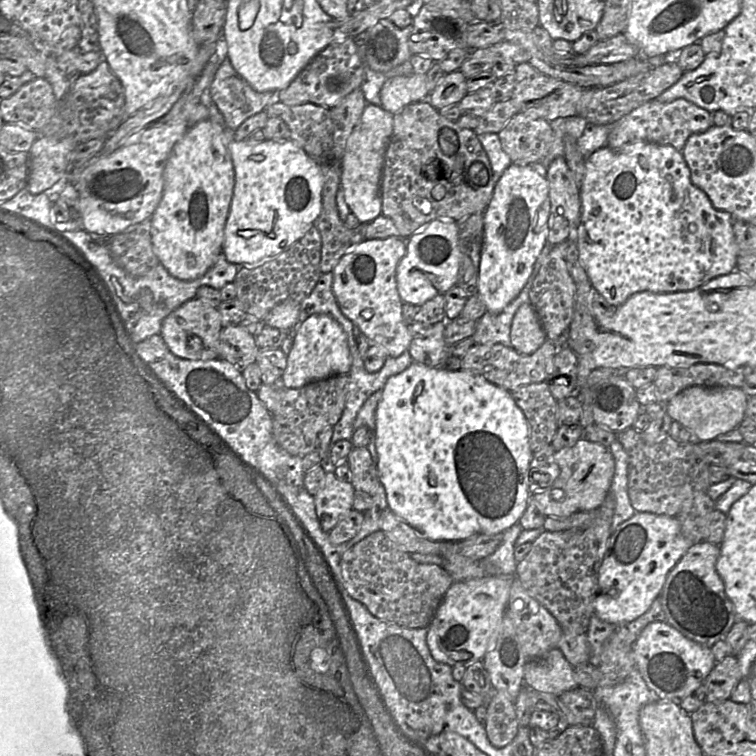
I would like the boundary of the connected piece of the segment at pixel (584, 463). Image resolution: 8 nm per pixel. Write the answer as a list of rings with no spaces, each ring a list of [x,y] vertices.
[[[579,439],[572,446],[556,451],[553,462],[559,474],[544,492],[532,494],[537,508],[546,517],[567,517],[580,511],[598,509],[608,495],[615,473],[615,460],[609,448]]]

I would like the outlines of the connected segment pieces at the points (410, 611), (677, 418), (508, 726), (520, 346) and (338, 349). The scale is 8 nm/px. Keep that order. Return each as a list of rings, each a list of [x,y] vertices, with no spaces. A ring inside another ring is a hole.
[[[383,531],[370,534],[343,554],[341,576],[341,590],[344,589],[350,597],[364,605],[373,616],[410,629],[429,626],[444,595],[454,583],[444,568],[414,561],[409,553],[402,550]]]
[[[691,386],[665,404],[673,421],[684,425],[696,441],[715,440],[719,435],[736,429],[745,418],[748,396],[741,388]]]
[[[492,690],[486,707],[484,727],[487,737],[494,747],[503,748],[513,741],[519,731],[515,704],[504,693]]]
[[[529,303],[516,311],[510,330],[511,346],[523,355],[533,354],[547,340],[539,316]]]
[[[314,314],[297,328],[281,382],[286,388],[301,388],[313,381],[348,374],[350,367],[351,355],[342,327],[328,315]]]

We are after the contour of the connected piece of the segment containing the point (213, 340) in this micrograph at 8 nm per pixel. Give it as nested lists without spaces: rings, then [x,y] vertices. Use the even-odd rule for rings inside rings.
[[[191,299],[172,311],[162,322],[160,334],[173,355],[187,360],[219,358],[219,335],[222,330],[219,312],[206,301]]]

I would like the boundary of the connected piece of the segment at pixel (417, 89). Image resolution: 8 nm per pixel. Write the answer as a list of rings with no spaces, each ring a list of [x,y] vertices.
[[[419,73],[388,79],[380,91],[380,106],[395,115],[411,103],[428,101],[426,79],[425,74]]]

